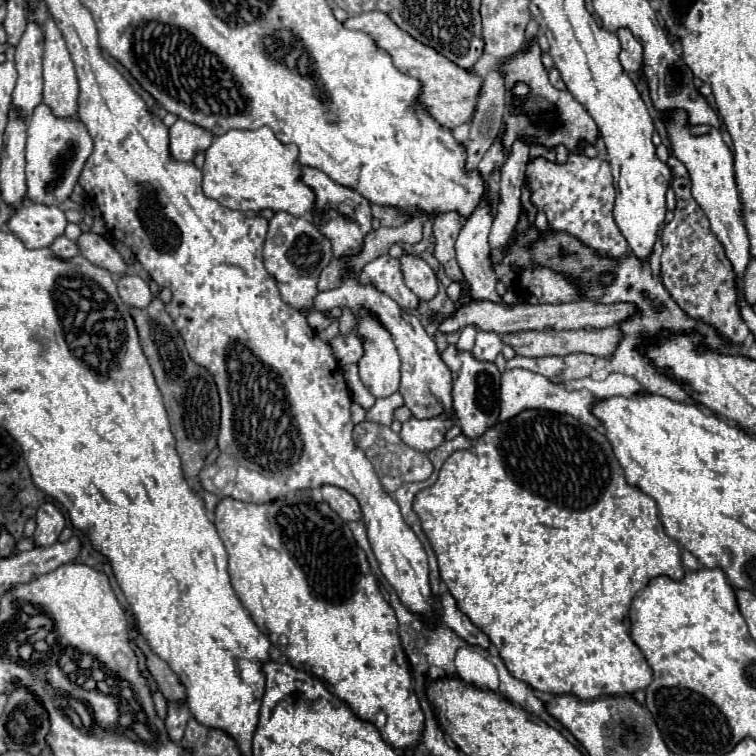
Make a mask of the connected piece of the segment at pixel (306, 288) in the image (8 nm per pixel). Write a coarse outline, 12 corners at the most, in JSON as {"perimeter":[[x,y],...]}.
{"perimeter":[[305,218],[269,220],[263,264],[281,298],[313,308],[331,242]]}

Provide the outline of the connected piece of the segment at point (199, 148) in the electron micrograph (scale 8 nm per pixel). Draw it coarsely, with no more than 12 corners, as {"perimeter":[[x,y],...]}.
{"perimeter":[[185,120],[169,128],[169,152],[189,162],[213,134]]}

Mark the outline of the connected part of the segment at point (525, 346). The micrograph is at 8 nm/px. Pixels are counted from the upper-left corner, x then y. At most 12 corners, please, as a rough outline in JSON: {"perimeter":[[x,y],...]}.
{"perimeter":[[533,330],[505,334],[519,356],[575,352],[611,358],[623,338],[603,330]]}

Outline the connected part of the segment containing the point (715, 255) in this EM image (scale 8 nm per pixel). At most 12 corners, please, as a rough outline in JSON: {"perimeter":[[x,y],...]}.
{"perimeter":[[675,178],[663,286],[731,344],[749,328],[735,274],[691,180]]}

